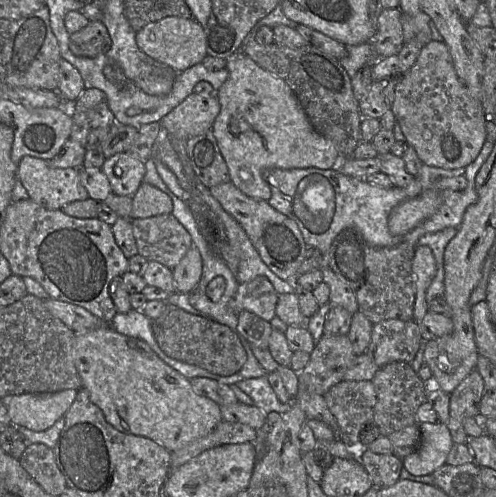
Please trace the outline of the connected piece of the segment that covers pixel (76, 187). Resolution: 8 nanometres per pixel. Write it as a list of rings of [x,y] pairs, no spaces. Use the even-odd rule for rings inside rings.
[[[24,156],[16,180],[26,189],[29,199],[49,210],[61,210],[70,202],[89,198],[80,182],[80,169],[53,168],[48,161]]]

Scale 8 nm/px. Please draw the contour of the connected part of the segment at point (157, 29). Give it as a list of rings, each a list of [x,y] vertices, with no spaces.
[[[164,17],[159,21],[147,24],[136,32],[135,39],[141,51],[176,72],[201,63],[207,55],[204,27],[193,18]]]

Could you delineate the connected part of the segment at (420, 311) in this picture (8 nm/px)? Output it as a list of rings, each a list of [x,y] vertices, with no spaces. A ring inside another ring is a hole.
[[[416,246],[412,260],[412,272],[415,281],[413,321],[420,324],[428,312],[426,291],[436,274],[436,261],[428,246]]]

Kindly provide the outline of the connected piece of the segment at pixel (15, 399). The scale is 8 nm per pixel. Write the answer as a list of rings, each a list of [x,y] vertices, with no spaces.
[[[67,389],[54,393],[8,395],[1,400],[7,409],[10,424],[33,431],[45,431],[64,417],[77,391]]]

